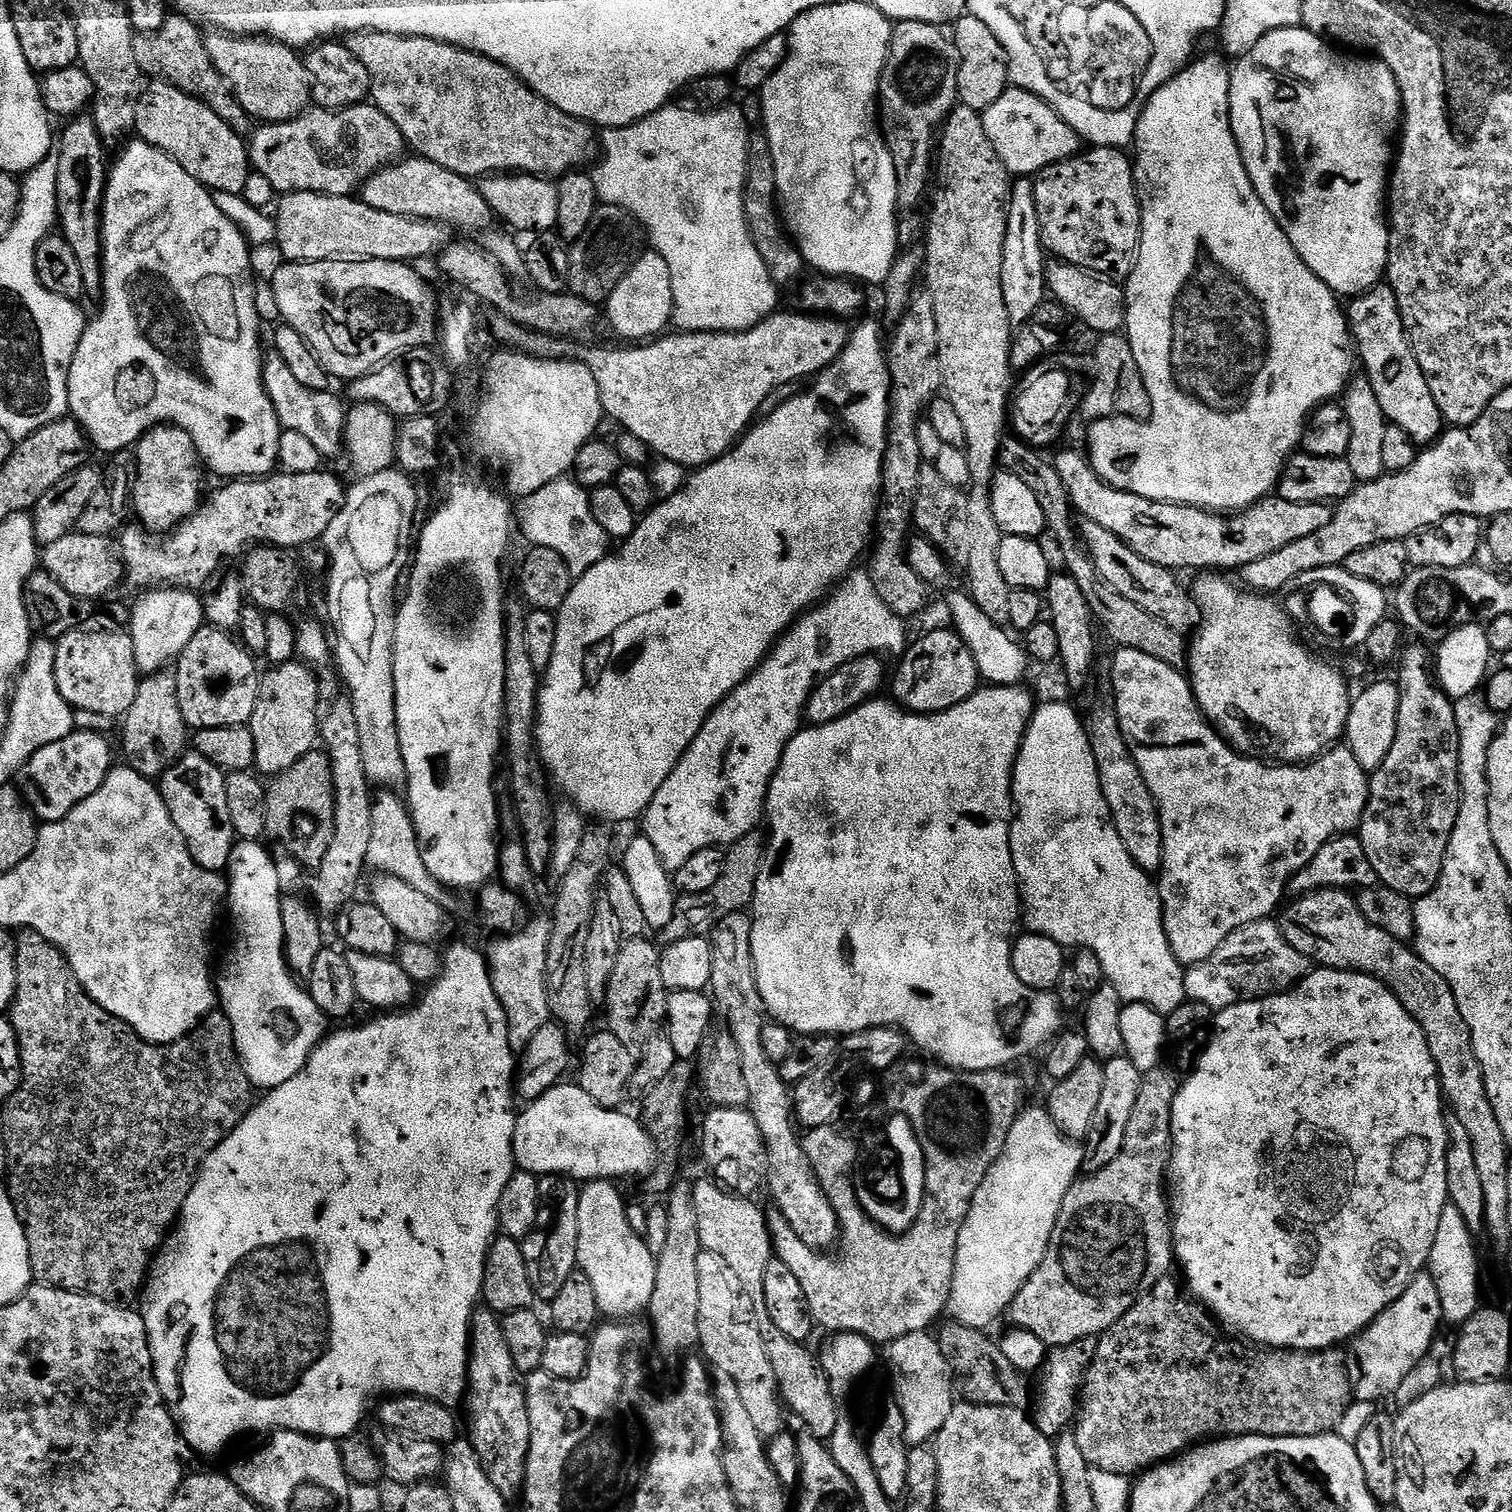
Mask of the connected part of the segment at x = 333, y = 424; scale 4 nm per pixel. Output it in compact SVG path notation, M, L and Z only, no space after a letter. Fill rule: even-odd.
M275 350L269 351L269 356L267 353L262 361L264 389L278 414L281 429L298 430L298 434L310 438L310 442L314 442L314 446L318 446L321 457L328 458L336 451L339 453L342 448L346 408L345 405L340 405L336 394L315 392L302 386L302 382L298 382L298 378L294 378L294 374L290 374L286 362L282 362L282 358Z

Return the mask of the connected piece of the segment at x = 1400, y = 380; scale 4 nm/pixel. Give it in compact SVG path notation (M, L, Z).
M1381 282L1369 292L1362 292L1347 305L1346 317L1352 333L1358 360L1364 363L1363 375L1382 406L1384 418L1389 424L1396 424L1418 446L1427 446L1442 432L1442 417L1430 394L1430 382L1414 358L1414 350L1404 329L1402 314L1398 310L1398 298L1387 283Z

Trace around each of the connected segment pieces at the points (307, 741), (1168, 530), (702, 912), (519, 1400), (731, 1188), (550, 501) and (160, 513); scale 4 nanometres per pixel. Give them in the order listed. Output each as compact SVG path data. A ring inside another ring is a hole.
M289 662L267 670L269 672L265 671L260 678L258 702L254 706L250 727L256 751L255 771L271 778L294 766L298 758L317 747L318 711L316 712L315 673L309 665Z
M1083 451L1080 452L1060 452L1054 456L1058 478L1062 478L1062 486L1066 486L1068 497L1072 499L1073 509L1079 515L1081 512L1086 519L1093 520L1096 528L1110 530L1110 534L1126 542L1126 546L1130 546L1134 554L1146 558L1146 562L1154 562L1163 568L1173 570L1233 568L1233 570L1239 570L1250 562L1258 562L1258 558L1266 558L1266 554L1274 554L1274 550L1282 550L1282 546L1290 546L1290 542L1298 542L1298 538L1306 538L1307 535L1322 530L1322 526L1330 522L1333 514L1333 509L1328 504L1294 502L1279 494L1269 494L1264 499L1257 500L1252 507L1237 511L1232 515L1194 508L1191 504L1167 504L1165 500L1142 498L1133 492L1118 490L1113 484L1105 482L1093 470L1091 459Z
M759 831L747 832L740 840L736 840L724 853L724 869L722 878L710 886L708 892L697 896L681 895L677 899L672 916L659 929L659 943L667 946L674 942L682 942L682 938L704 936L711 933L712 927L726 914L743 912L752 903L754 886L760 876L760 867L766 862L766 840Z
M477 1310L472 1314L467 1404L468 1416L472 1419L470 1439L480 1465L488 1471L490 1482L494 1482L505 1500L515 1501L515 1496L517 1499L523 1493L524 1481L528 1479L532 1437L528 1394L522 1373L514 1366L514 1358L510 1358L510 1346L506 1346L506 1334L502 1334L501 1317L491 1310Z
M717 1108L704 1120L704 1156L712 1167L711 1175L727 1191L745 1198L763 1189L768 1174L768 1151L751 1112L744 1108Z
M560 480L550 482L550 486L542 486L534 494L530 494L524 501L524 509L518 512L518 528L524 531L524 536L529 540L529 545L554 550L554 554L562 554L562 562L570 566L573 578L586 574L590 566L609 555L610 538L602 526L598 526L594 519L592 507L587 498L580 500L581 493L560 492Z
M157 426L149 430L134 448L134 479L131 507L140 515L139 523L149 533L165 532L196 513L202 503L200 472L202 461L190 434L175 426Z

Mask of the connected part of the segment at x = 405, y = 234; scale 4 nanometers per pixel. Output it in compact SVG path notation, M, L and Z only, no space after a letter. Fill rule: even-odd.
M289 192L279 197L275 208L274 244L280 247L283 259L288 262L350 259L417 262L423 256L435 257L450 243L449 229L443 223L386 214L382 210L374 210L374 206L365 204L363 199L355 195Z

